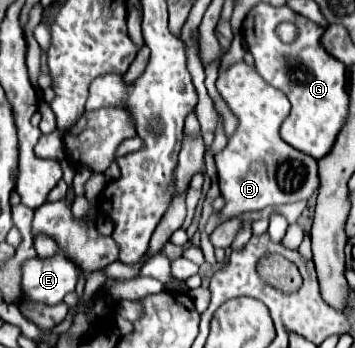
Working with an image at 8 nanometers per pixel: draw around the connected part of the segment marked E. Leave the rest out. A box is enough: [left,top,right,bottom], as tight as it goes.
[22,253,78,305]

